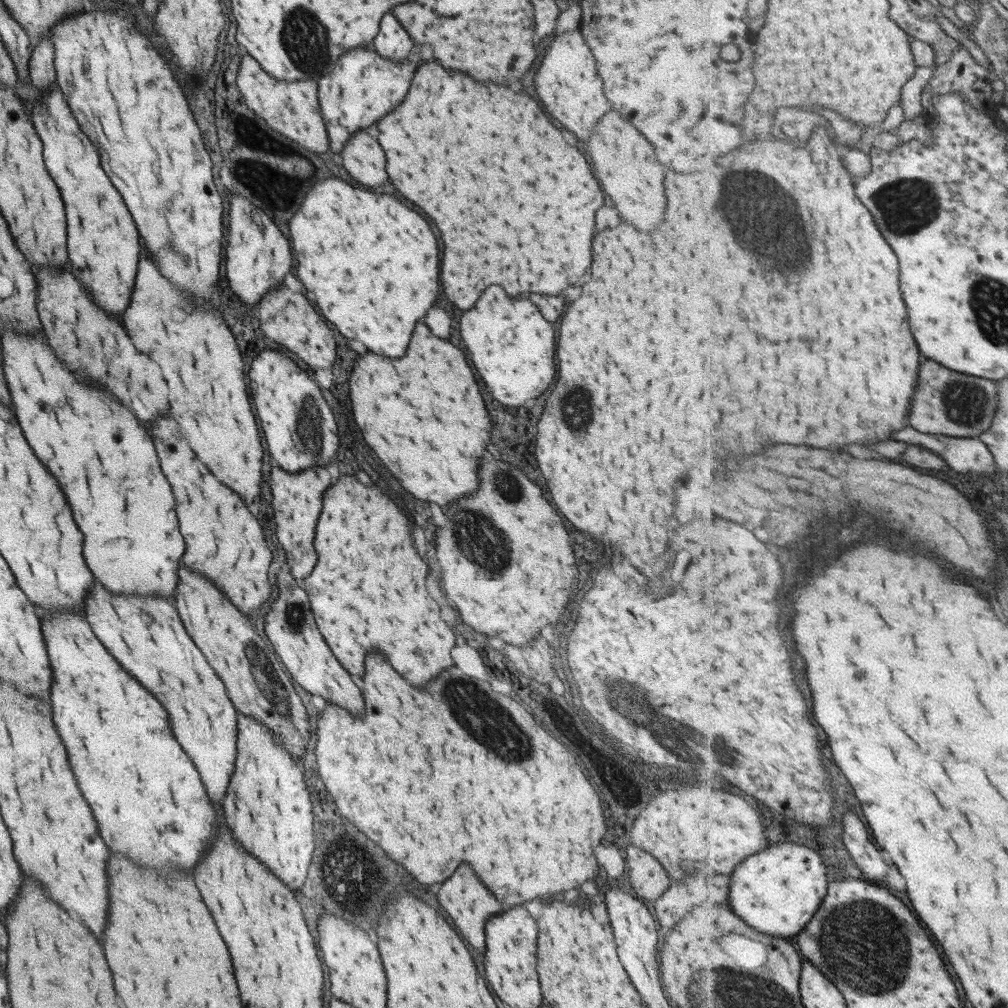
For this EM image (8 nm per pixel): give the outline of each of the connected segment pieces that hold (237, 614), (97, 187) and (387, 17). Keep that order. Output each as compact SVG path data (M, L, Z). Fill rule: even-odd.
M183 564L179 565L178 578L176 608L180 620L194 644L206 656L206 662L224 683L226 694L233 702L237 714L253 716L267 726L275 738L281 740L293 760L303 765L310 738L308 713L300 696L294 691L291 675L275 653L271 642L256 633L253 619L235 608L219 588L208 582L208 578L204 580L202 576L184 568Z
M58 86L51 88L46 95L42 94L40 108L34 107L32 122L43 143L45 167L59 188L65 206L68 269L70 273L74 273L74 278L77 278L87 288L87 292L91 294L91 298L97 306L105 310L107 314L122 316L130 302L130 294L132 294L132 288L136 282L136 272L138 272L138 258L142 252L142 246L138 240L138 230L134 226L134 219L129 208L124 204L116 187L110 182L105 169L100 166L100 157L96 147L82 133L70 107L62 98L62 92Z
M392 12L384 14L380 22L380 32L374 38L374 50L388 60L406 60L414 48L414 42L408 38L408 33L400 22L392 16Z

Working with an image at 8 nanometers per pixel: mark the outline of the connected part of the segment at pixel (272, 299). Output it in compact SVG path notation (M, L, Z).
M282 286L280 290L275 288L260 300L258 312L260 312L258 314L260 328L266 334L266 338L294 352L304 364L308 364L308 368L318 370L318 368L330 368L334 364L338 346L332 336L332 330L326 326L326 322L318 316L318 312L302 294L292 292L286 286Z

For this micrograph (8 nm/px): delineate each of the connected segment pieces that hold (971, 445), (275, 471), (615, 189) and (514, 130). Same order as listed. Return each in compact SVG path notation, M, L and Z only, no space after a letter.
M912 424L894 434L896 440L927 446L943 456L950 468L958 472L978 475L1002 471L995 454L981 438L960 438L948 435L926 434Z
M279 466L272 467L270 484L276 536L287 554L285 566L294 578L310 576L312 568L316 566L316 552L314 552L312 540L314 540L314 528L323 506L322 498L330 482L332 480L326 468L312 468L306 472L286 472Z
M610 109L596 123L594 134L586 142L590 144L590 160L596 170L596 178L600 180L602 190L614 200L620 216L642 230L652 230L662 222L662 214L666 208L664 198L664 166L658 162L652 144L626 122L618 109Z
M426 62L426 64L418 66L412 86L410 86L406 98L402 100L402 104L398 104L398 108L394 108L394 112L384 116L376 126L378 126L378 142L382 144L382 148L386 152L386 172L390 174L392 184L398 188L398 192L402 196L406 196L416 206L420 206L432 218L436 228L440 230L440 236L444 242L440 280L444 280L442 288L444 288L446 298L452 304L456 304L462 310L472 308L474 302L478 300L482 288L486 288L490 284L500 284L506 290L506 294L510 294L510 296L516 296L516 294L522 294L528 290L540 292L540 294L560 294L564 288L572 286L586 274L586 270L592 262L592 236L596 230L594 228L594 212L604 204L604 194L600 190L598 180L592 176L590 166L584 160L584 156L572 144L568 144L564 140L562 132L546 118L546 114L542 112L538 102L534 102L528 94L516 94L512 88L494 84L494 82L476 82L474 78L470 78L462 72L450 72L436 62Z

